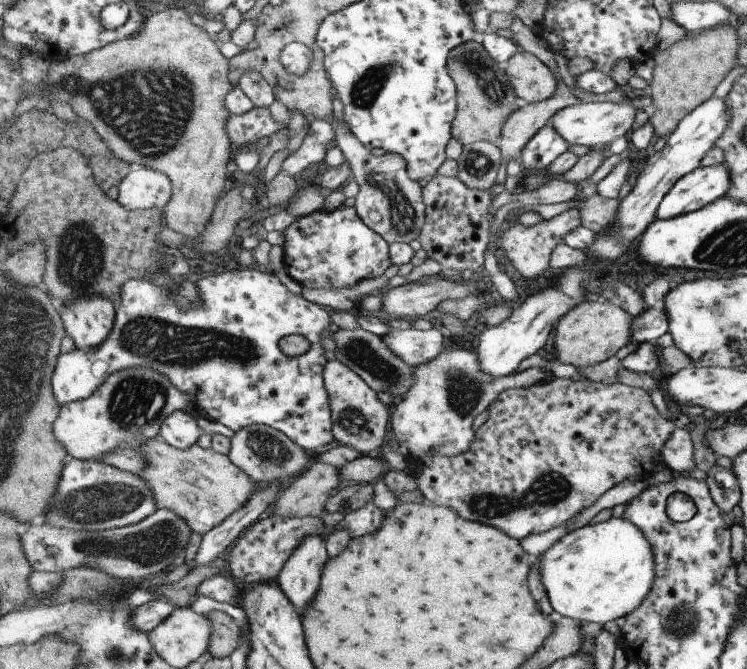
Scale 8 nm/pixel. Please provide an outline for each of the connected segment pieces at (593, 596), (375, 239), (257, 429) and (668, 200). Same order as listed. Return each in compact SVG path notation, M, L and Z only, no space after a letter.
M623 517L610 518L594 526L587 525L574 530L563 536L559 542L555 542L538 558L541 558L539 570L543 574L543 584L549 590L548 595L553 602L553 608L559 614L576 621L606 625L628 616L643 604L657 580L657 562L651 542L641 528L637 528L634 522L629 522Z
M341 205L333 210L317 210L316 213L297 218L285 229L284 268L303 288L308 289L350 289L363 281L383 276L392 264L390 243L361 218L355 206Z
M265 424L251 425L234 433L229 458L258 482L283 482L286 486L312 463L311 454L284 432Z
M723 163L698 166L684 174L665 193L665 198L657 210L656 220L667 220L693 212L723 197L727 190L729 190L729 171Z

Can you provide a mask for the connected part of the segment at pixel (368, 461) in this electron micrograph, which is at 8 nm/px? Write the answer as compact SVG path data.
M363 455L361 458L339 467L341 486L363 482L376 483L379 479L383 479L388 469L389 466L382 459Z

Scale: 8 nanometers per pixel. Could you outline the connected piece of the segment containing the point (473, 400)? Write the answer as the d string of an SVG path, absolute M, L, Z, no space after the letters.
M452 336L450 342L445 343L445 346L443 346L441 354L439 354L437 358L433 358L433 362L413 366L413 368L415 368L415 382L413 382L413 388L411 388L411 390L409 390L409 392L407 392L407 394L405 394L405 396L403 396L396 403L396 407L393 412L393 432L398 442L398 451L405 459L407 459L409 455L412 457L425 456L425 454L429 454L429 452L433 452L433 454L441 454L441 456L447 456L447 458L449 458L449 456L459 456L459 454L467 452L467 450L469 450L469 448L473 445L473 442L477 439L475 432L475 418L477 418L481 412L485 412L485 410L489 409L491 402L494 402L503 390L509 390L509 388L527 387L555 379L552 375L552 371L548 371L540 367L525 367L519 370L516 374L513 374L513 376L493 378L493 376L489 376L487 372L483 372L483 370L481 370L481 356L477 354L476 349L465 349L459 347L457 344L458 342L455 341L455 336Z

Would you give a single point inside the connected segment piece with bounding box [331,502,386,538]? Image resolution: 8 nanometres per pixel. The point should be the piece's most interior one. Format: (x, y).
(367, 520)

